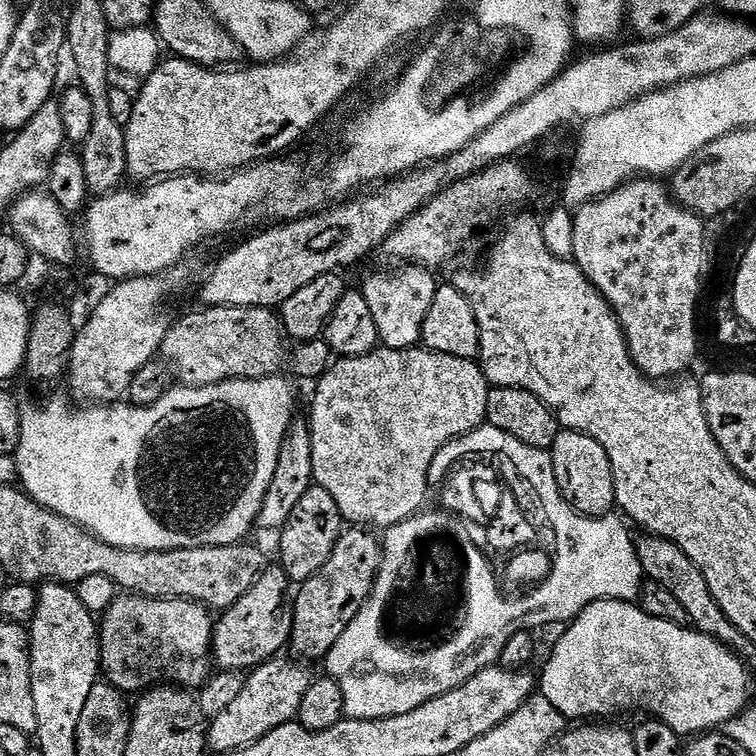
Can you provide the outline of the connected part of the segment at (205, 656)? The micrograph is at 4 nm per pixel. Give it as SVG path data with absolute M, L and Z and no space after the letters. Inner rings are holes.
M120 595L124 596L113 599L98 624L100 662L107 683L125 694L140 694L155 685L175 685L187 690L203 688L209 679L213 613L187 598Z

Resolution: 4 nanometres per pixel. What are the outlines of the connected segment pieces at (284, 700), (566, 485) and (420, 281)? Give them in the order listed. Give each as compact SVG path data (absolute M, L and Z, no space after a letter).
M296 658L284 659L265 660L263 664L251 669L247 673L248 680L246 676L240 685L238 698L234 698L234 702L230 702L230 706L226 706L222 714L211 717L209 724L212 725L206 729L206 748L209 753L235 754L258 742L258 738L270 734L272 728L293 723L299 717L302 698L312 685L314 676L313 673L308 673L307 663Z
M561 430L552 443L550 453L558 486L567 503L584 516L606 516L616 508L616 483L614 470L606 450L584 432Z
M404 266L401 272L376 272L362 285L366 306L374 314L374 326L378 326L380 344L385 348L402 350L415 348L421 343L422 326L430 306L434 303L434 294L438 287L429 269L419 266Z

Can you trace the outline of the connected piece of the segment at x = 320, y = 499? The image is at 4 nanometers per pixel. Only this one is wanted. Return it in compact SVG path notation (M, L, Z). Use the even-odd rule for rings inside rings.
M313 486L306 490L306 494L302 494L298 506L294 506L290 518L278 532L280 536L278 564L288 575L289 581L306 581L314 574L318 574L322 566L326 566L345 524L346 521L341 516L338 505L334 503L334 498L330 498L327 490Z

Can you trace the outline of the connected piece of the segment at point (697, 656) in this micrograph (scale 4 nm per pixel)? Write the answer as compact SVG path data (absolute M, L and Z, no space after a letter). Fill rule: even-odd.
M599 600L586 606L563 630L565 632L557 638L556 645L553 646L552 653L549 654L548 661L544 664L544 673L538 676L538 692L539 695L545 696L569 721L584 722L587 721L584 720L587 716L612 716L615 712L628 712L631 708L637 708L640 712L648 712L644 714L655 718L670 730L674 730L677 736L692 738L697 734L707 734L719 729L721 727L719 724L728 724L732 719L735 721L749 707L748 679L750 679L750 673L744 661L736 653L731 652L725 644L718 643L713 636L707 636L705 632L693 630L683 624L675 624L669 620L654 618L643 612L635 603L626 600Z

